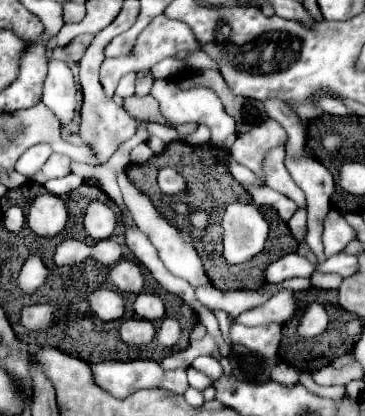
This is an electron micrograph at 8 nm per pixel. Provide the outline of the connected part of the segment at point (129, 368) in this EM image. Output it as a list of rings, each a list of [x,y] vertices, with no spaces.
[[[153,360],[89,362],[89,368],[95,384],[119,400],[141,388],[167,388],[175,394],[183,394],[189,386],[185,368],[163,372]]]

